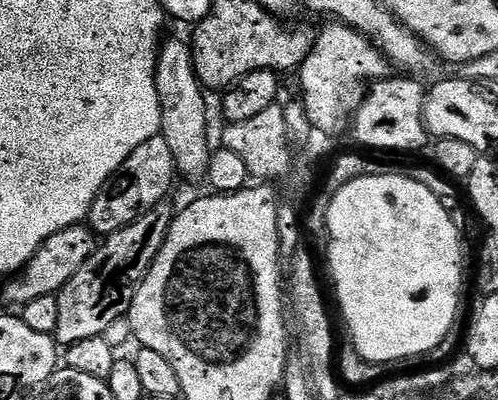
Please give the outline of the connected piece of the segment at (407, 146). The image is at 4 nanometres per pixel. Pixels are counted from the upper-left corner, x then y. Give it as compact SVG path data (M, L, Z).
M388 75L366 90L362 103L353 114L353 133L355 129L355 137L364 145L360 145L364 150L411 155L414 149L428 144L429 134L423 121L423 105L428 90L425 85L423 89L419 81L422 80L411 75Z

